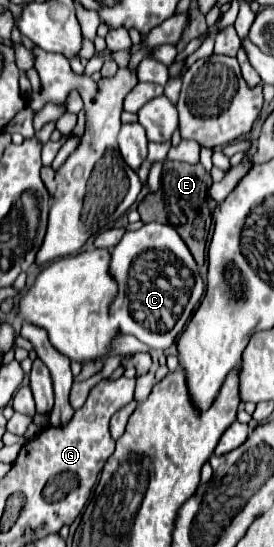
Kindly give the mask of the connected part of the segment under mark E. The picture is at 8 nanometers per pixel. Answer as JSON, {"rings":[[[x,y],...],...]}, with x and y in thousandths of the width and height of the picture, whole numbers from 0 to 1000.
{"rings":[[[602,294],[580,346],[566,353],[536,353],[500,378],[522,408],[551,408],[566,397],[573,404],[595,404],[639,415],[639,422],[682,444],[690,459],[704,463],[726,484],[748,481],[755,430],[770,419],[777,382],[792,378],[792,371],[755,356],[763,342],[770,342],[770,316],[734,298],[697,302],[697,298],[661,298],[661,294]]]}

